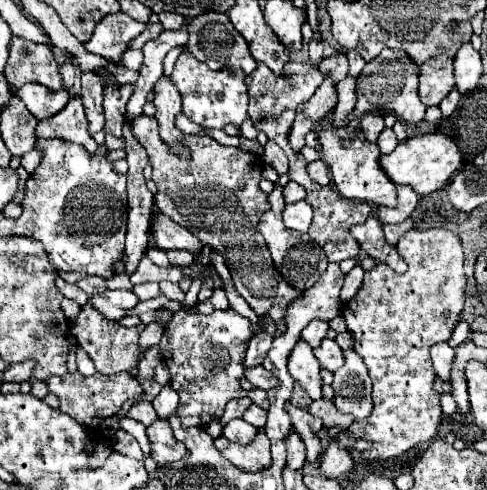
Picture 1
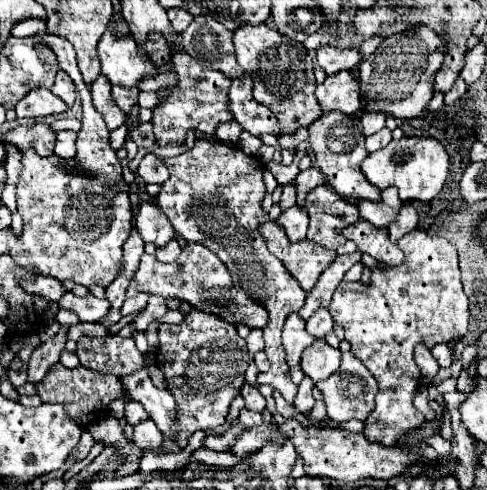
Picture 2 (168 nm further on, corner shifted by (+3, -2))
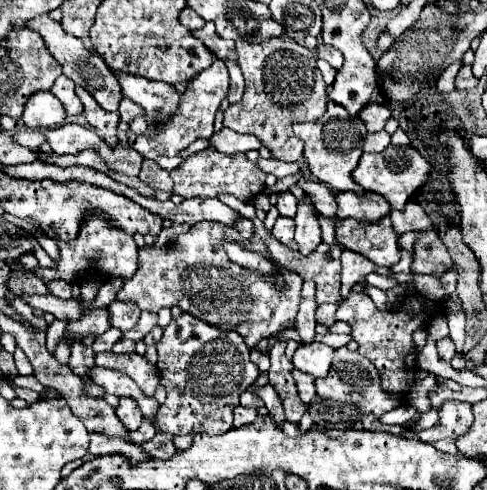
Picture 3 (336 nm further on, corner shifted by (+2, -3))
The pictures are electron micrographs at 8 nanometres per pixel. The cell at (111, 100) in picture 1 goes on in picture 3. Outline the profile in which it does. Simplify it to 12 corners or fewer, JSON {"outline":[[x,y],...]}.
{"outline":[[46,14],[26,22],[42,34],[62,72],[116,112],[122,92],[100,56]]}

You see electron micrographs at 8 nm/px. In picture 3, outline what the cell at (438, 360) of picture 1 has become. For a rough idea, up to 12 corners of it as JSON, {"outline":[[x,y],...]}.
{"outline":[[450,338],[438,340],[438,354],[444,362],[454,358],[454,344]]}

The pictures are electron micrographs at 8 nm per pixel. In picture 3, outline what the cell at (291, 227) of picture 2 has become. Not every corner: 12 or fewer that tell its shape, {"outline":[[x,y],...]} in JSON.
{"outline":[[278,216],[272,234],[288,248],[298,250],[294,218]]}

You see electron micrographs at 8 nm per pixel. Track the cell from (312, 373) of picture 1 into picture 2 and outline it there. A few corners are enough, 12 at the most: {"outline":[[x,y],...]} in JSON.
{"outline":[[289,313],[283,327],[287,365],[299,365],[315,337],[299,313]]}

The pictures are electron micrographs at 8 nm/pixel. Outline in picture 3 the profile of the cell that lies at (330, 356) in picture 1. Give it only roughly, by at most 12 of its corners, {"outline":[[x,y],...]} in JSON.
{"outline":[[322,342],[300,346],[296,370],[326,378],[334,348]]}

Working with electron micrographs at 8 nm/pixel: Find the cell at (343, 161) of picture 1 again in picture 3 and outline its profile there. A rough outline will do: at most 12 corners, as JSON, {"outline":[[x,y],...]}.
{"outline":[[328,102],[294,124],[310,172],[334,192],[364,196],[352,172],[366,126]]}

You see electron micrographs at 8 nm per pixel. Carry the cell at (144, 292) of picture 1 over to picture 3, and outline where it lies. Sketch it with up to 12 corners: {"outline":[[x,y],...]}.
{"outline":[[114,300],[110,324],[122,332],[130,330],[140,308],[134,302]]}

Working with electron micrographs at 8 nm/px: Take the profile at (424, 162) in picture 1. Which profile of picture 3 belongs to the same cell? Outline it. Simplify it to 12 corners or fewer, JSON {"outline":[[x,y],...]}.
{"outline":[[414,146],[362,154],[352,176],[394,210],[430,182]]}

